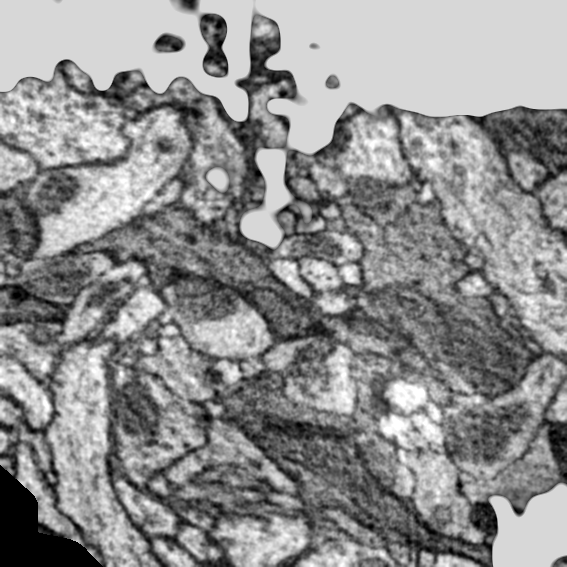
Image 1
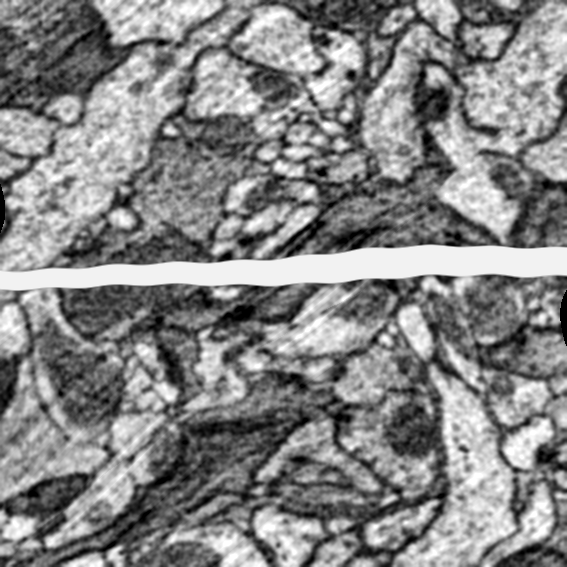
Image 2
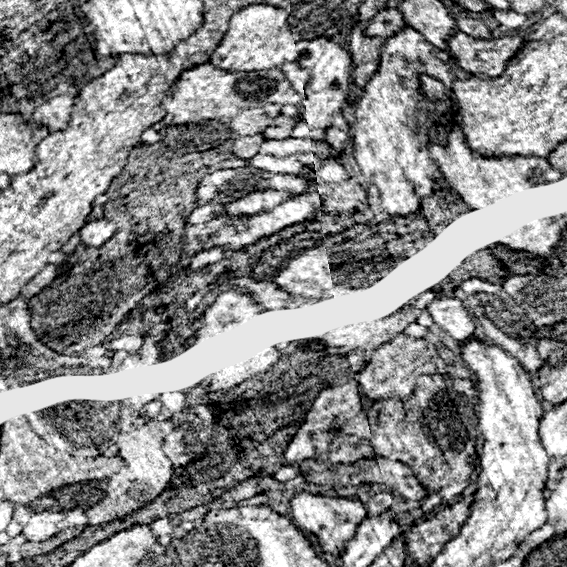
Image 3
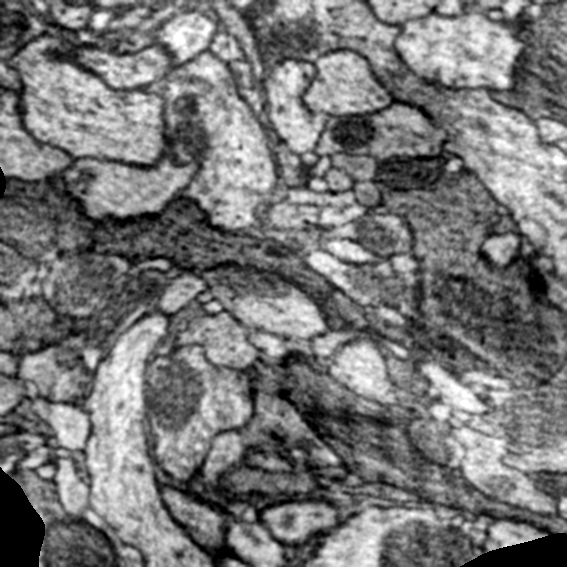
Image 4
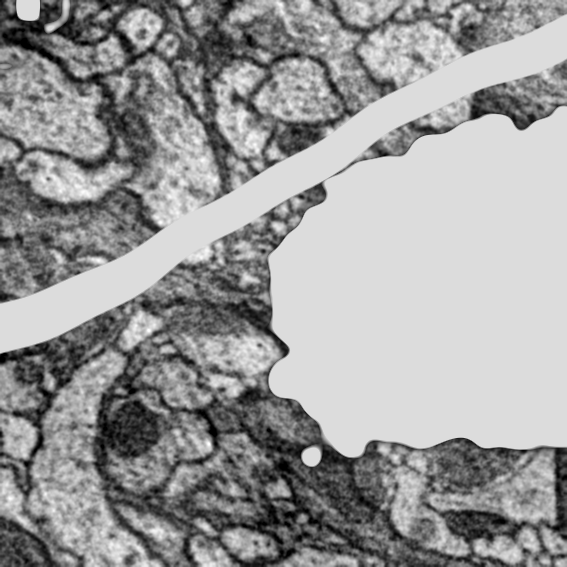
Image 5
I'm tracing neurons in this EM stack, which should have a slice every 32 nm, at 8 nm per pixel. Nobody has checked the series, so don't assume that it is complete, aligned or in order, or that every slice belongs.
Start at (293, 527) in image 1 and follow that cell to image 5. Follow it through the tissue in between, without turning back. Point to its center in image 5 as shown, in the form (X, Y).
(247, 545)

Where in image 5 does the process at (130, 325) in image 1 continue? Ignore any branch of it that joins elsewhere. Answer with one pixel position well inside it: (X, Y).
(142, 325)

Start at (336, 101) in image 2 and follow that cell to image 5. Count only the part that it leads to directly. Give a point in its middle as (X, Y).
(246, 134)

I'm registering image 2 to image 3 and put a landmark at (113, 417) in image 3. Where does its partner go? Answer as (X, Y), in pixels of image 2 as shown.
(114, 399)

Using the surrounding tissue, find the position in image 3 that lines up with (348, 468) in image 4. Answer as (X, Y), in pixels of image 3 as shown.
(279, 462)

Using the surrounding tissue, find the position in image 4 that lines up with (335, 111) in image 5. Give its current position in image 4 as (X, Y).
(381, 101)

